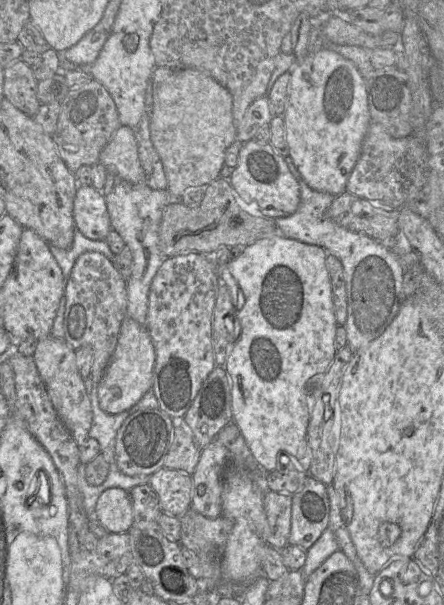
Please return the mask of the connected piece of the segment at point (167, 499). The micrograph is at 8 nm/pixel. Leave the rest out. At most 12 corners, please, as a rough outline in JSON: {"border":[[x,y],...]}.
{"border":[[162,467],[148,484],[161,510],[180,517],[192,506],[192,476]]}

